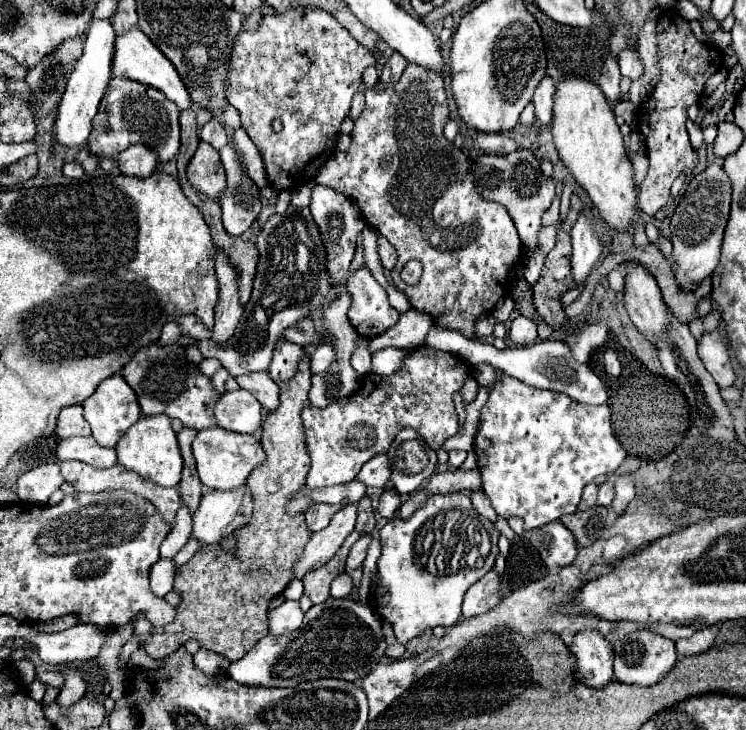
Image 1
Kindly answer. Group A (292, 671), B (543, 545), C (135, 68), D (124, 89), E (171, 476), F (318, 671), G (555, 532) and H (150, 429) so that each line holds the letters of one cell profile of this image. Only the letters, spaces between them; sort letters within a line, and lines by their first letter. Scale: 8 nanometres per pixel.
A F
B G
C
D
E H

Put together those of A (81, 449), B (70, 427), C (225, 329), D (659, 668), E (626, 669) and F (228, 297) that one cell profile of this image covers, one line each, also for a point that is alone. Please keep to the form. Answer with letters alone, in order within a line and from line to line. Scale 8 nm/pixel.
A
B
C F
D E

